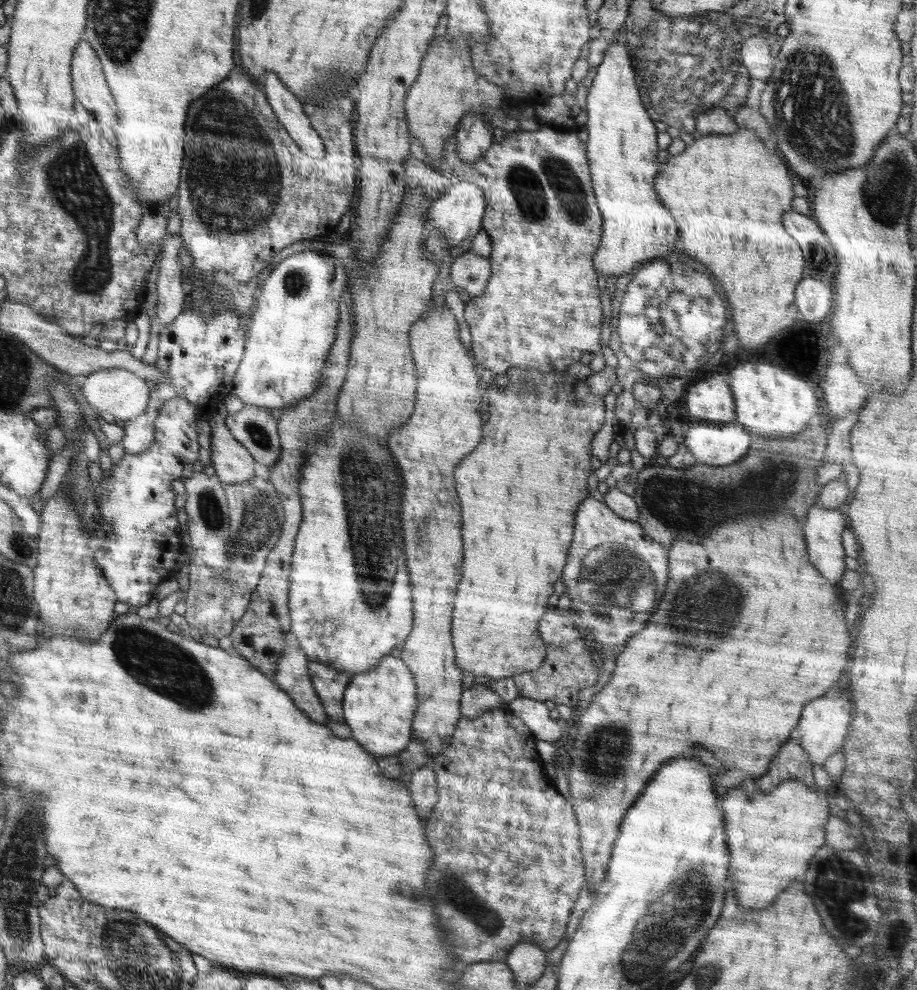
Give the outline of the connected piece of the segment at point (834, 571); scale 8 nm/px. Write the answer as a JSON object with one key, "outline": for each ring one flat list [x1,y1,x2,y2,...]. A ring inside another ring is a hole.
{"outline":[[814,505,809,508,804,522,806,550,812,566,832,584,838,582,846,572,846,554,841,543,841,534,846,529,844,507,831,509]]}

